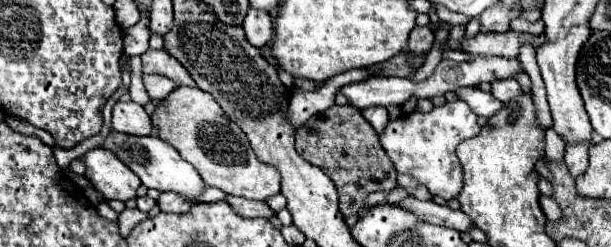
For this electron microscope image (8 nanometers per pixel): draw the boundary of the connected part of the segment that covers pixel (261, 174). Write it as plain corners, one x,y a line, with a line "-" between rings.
189,86
175,88
167,98
155,104
151,124
161,140
169,142
181,154
181,158
195,166
207,186
215,186
227,194
245,196
251,200
267,200
269,196
279,194
279,172
273,166
257,160
247,136
223,114
221,106
209,92

